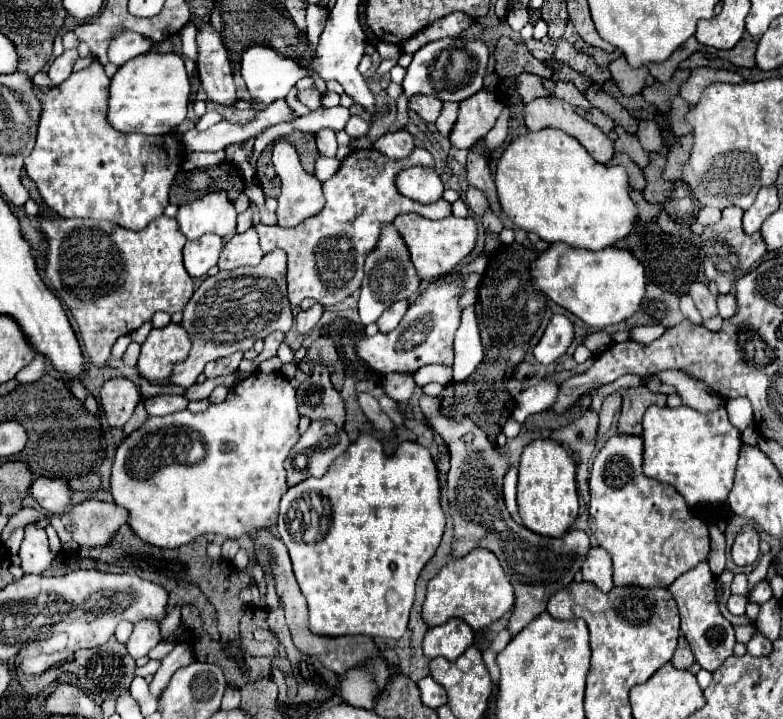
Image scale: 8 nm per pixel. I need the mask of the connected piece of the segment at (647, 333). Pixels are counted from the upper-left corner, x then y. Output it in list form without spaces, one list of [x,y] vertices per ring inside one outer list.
[[[661,325],[633,327],[633,329],[629,329],[629,333],[631,333],[631,341],[645,345],[645,343],[653,343],[657,337],[661,337],[665,333],[665,327],[661,327]]]

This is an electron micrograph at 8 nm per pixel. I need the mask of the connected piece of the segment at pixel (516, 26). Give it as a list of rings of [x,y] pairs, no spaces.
[[[514,8],[506,16],[506,21],[514,31],[519,32],[530,21],[529,11]]]

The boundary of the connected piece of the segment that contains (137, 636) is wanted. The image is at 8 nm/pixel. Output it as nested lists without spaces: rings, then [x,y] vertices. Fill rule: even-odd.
[[[143,619],[135,623],[133,635],[127,641],[127,651],[133,659],[139,659],[145,657],[159,641],[161,641],[159,623],[155,619]]]

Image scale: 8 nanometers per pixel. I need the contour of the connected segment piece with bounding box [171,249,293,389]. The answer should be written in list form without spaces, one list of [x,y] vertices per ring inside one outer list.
[[[285,251],[265,253],[263,261],[255,267],[239,267],[231,271],[219,271],[215,277],[207,277],[193,297],[183,307],[183,329],[191,339],[191,353],[185,363],[177,365],[171,375],[171,383],[191,387],[205,363],[219,357],[229,357],[235,351],[249,351],[257,339],[265,339],[273,331],[287,333],[293,327],[291,305],[285,287]]]

